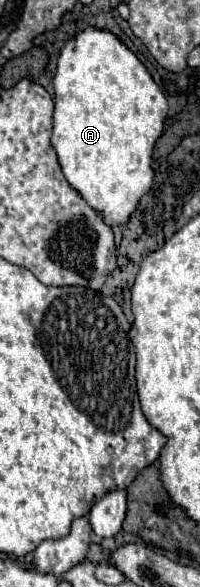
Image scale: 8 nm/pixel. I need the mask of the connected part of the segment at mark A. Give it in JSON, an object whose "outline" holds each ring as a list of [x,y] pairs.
{"outline":[[[88,26],[84,28],[82,32],[78,32],[70,42],[66,42],[66,46],[62,48],[60,56],[58,56],[58,66],[56,66],[56,76],[54,76],[54,130],[52,130],[52,146],[58,154],[58,162],[62,166],[62,172],[66,176],[66,180],[70,182],[70,186],[74,190],[80,192],[80,196],[92,206],[96,208],[104,222],[110,224],[110,226],[116,226],[116,224],[126,224],[130,214],[136,210],[138,206],[138,200],[150,190],[152,186],[152,180],[154,180],[154,172],[150,168],[152,164],[152,150],[154,150],[154,144],[156,140],[160,138],[162,134],[162,128],[164,128],[164,120],[166,120],[166,114],[168,114],[168,102],[162,94],[162,90],[158,88],[158,84],[152,80],[150,72],[144,68],[144,64],[136,58],[136,54],[116,36],[112,34],[110,30],[106,28],[96,28],[96,26]]]}

